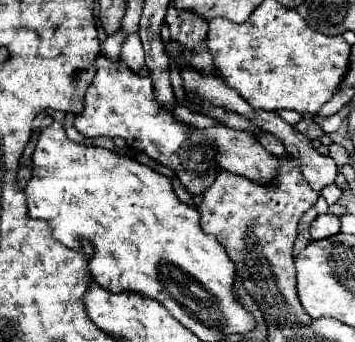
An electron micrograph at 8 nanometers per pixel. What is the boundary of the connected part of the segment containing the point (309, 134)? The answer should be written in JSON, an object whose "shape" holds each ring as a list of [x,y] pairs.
{"shape":[[[304,116],[298,124],[294,124],[294,130],[298,130],[300,134],[304,134],[310,140],[316,140],[316,138],[320,138],[324,134],[322,128],[316,124],[316,120],[312,116]]]}

